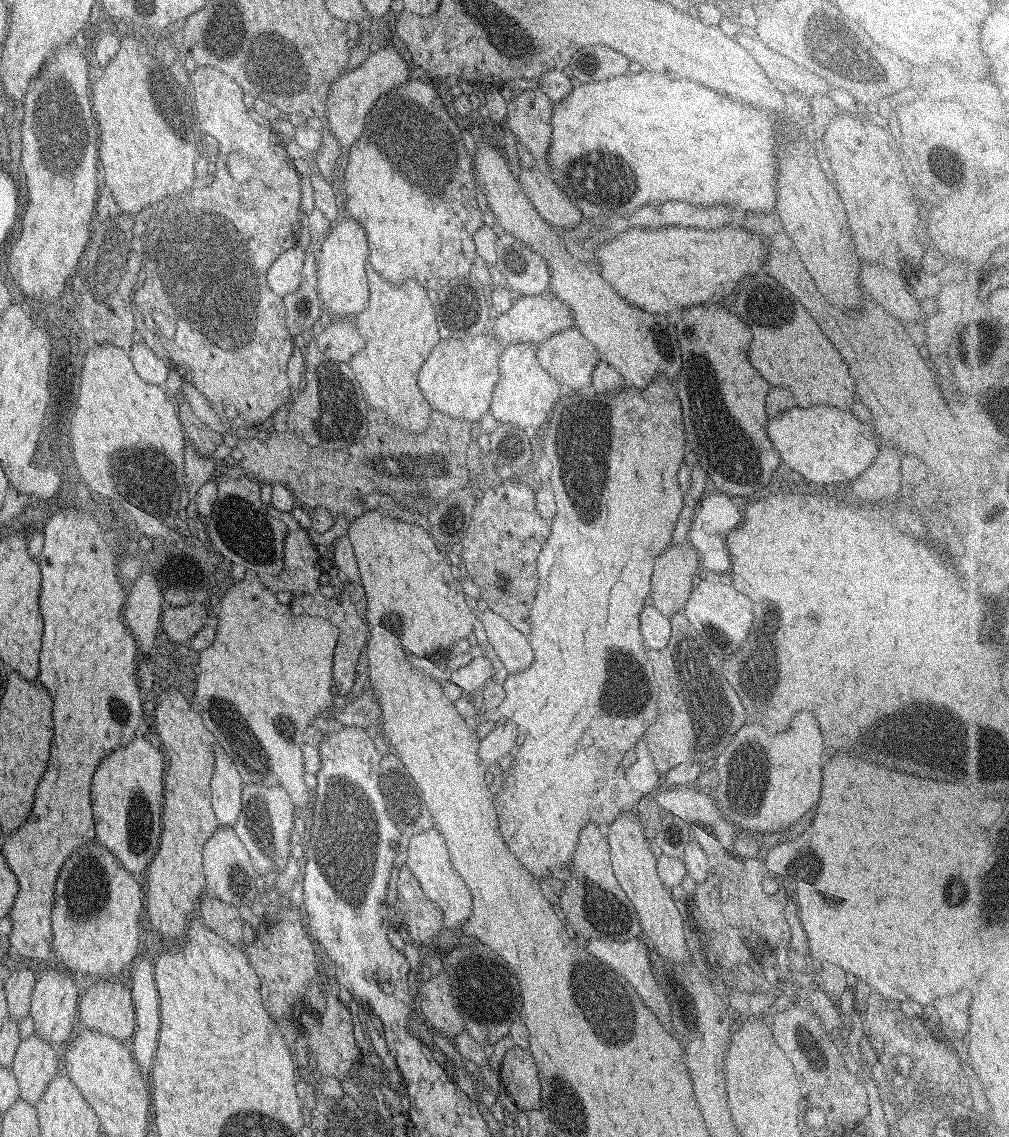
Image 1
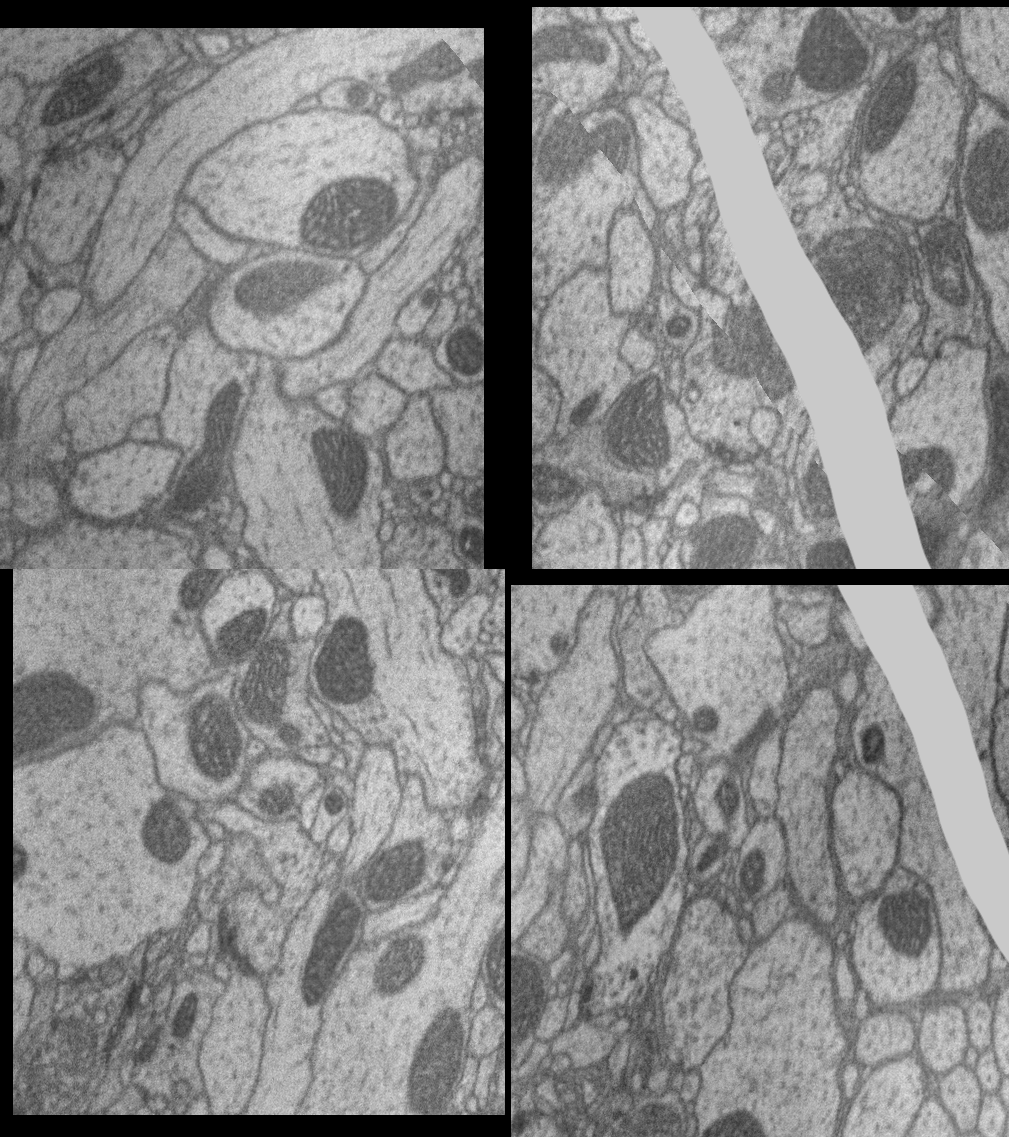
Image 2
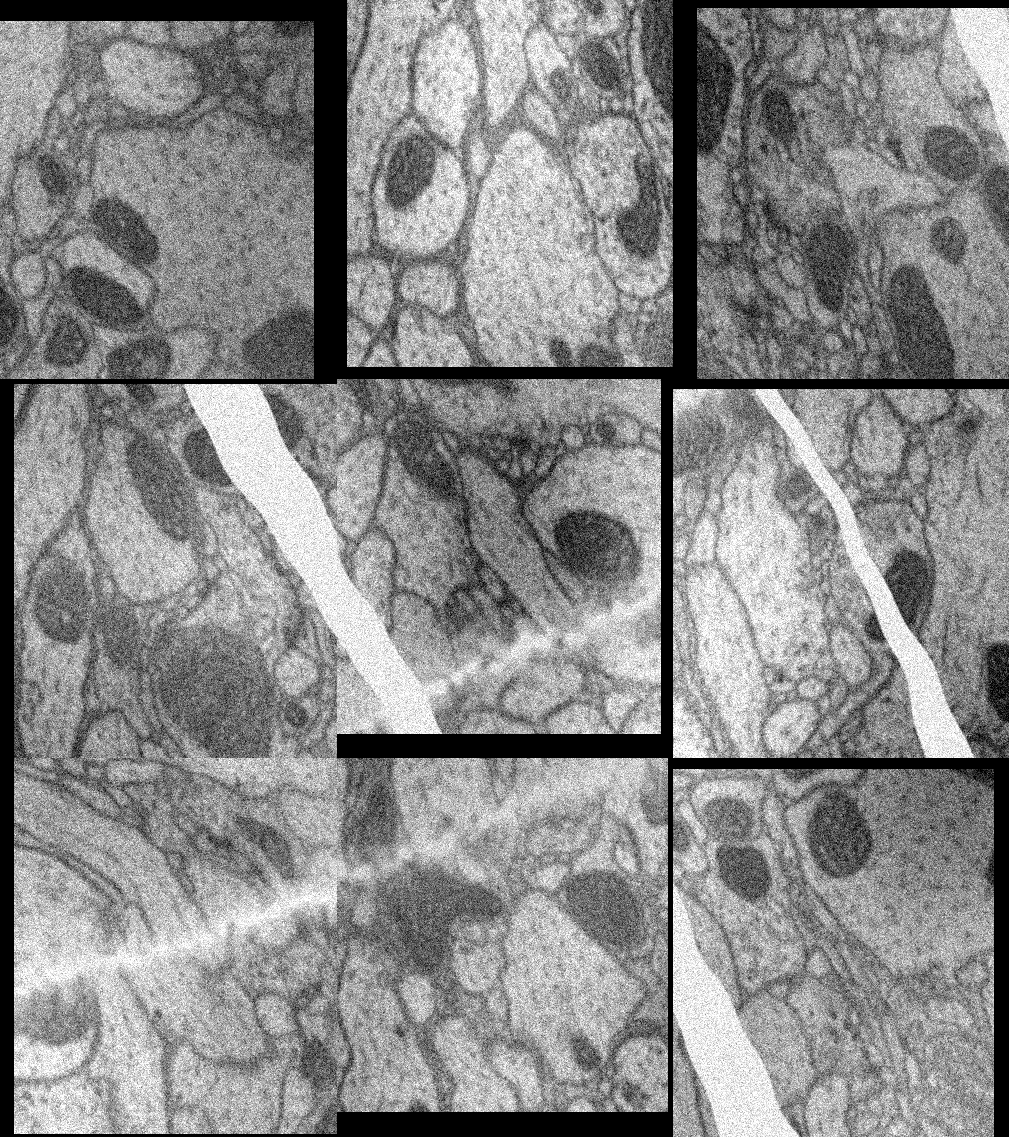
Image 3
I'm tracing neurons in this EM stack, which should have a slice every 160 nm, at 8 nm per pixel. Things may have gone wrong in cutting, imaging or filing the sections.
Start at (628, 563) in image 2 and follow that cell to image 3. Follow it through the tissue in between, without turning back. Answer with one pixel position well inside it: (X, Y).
(703, 549)

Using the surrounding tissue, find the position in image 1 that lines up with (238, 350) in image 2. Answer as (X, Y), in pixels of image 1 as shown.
(696, 316)

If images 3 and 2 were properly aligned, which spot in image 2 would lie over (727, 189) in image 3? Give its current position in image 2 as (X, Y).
(604, 947)

